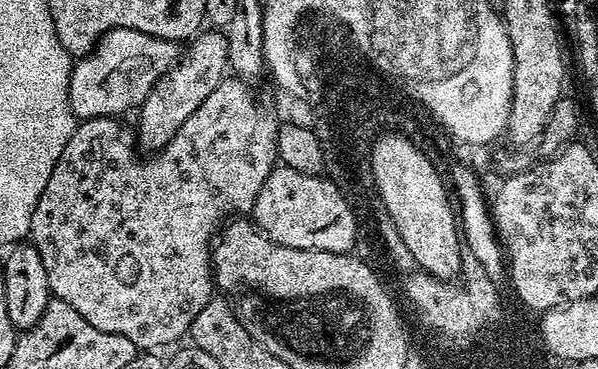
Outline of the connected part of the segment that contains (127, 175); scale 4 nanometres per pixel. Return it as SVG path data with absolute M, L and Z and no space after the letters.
M225 79L218 87L214 87L214 91L206 95L202 107L198 107L198 111L194 111L194 115L190 115L190 119L182 123L178 135L174 135L174 139L170 139L170 143L166 143L164 149L155 155L136 157L138 145L134 140L133 130L127 129L120 122L123 120L119 116L90 117L81 120L76 126L74 135L70 135L70 143L66 143L66 151L62 151L50 175L50 183L46 183L46 191L42 191L38 199L38 207L34 207L30 241L36 246L38 255L42 255L42 267L46 267L46 279L51 296L57 301L70 303L70 307L74 307L74 311L78 311L78 315L82 315L82 319L90 323L90 327L98 327L98 331L110 331L114 335L126 335L126 339L130 339L130 343L134 343L137 350L159 350L161 348L159 345L168 345L191 330L198 311L202 311L202 307L206 307L206 303L214 296L212 236L217 232L216 237L229 219L237 215L251 214L258 199L258 191L262 191L262 183L266 183L270 171L278 164L276 151L278 120L276 121L275 115L256 98L255 91L248 89L247 80L234 80L236 81Z

